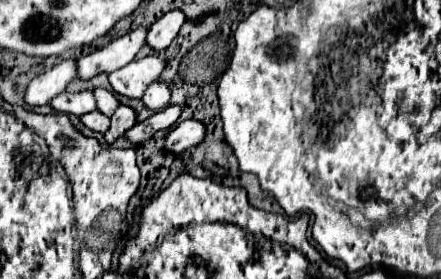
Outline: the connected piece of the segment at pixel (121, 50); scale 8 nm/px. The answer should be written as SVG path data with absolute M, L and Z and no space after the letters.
M140 26L122 38L114 38L108 46L78 58L78 78L88 80L100 72L114 72L132 62L146 44L148 30L148 26Z

